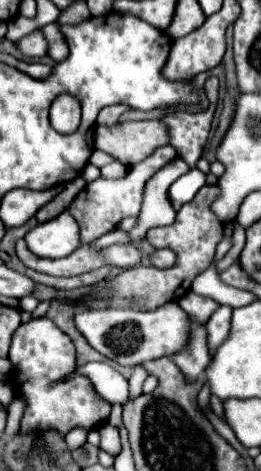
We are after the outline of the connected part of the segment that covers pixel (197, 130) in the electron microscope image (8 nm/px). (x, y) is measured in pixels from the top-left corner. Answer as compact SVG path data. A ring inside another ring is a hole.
M209 78L205 82L204 91L209 101L208 109L197 113L178 111L162 119L168 125L170 145L176 147L178 157L182 157L190 167L196 167L198 159L202 157L218 99L219 80Z

